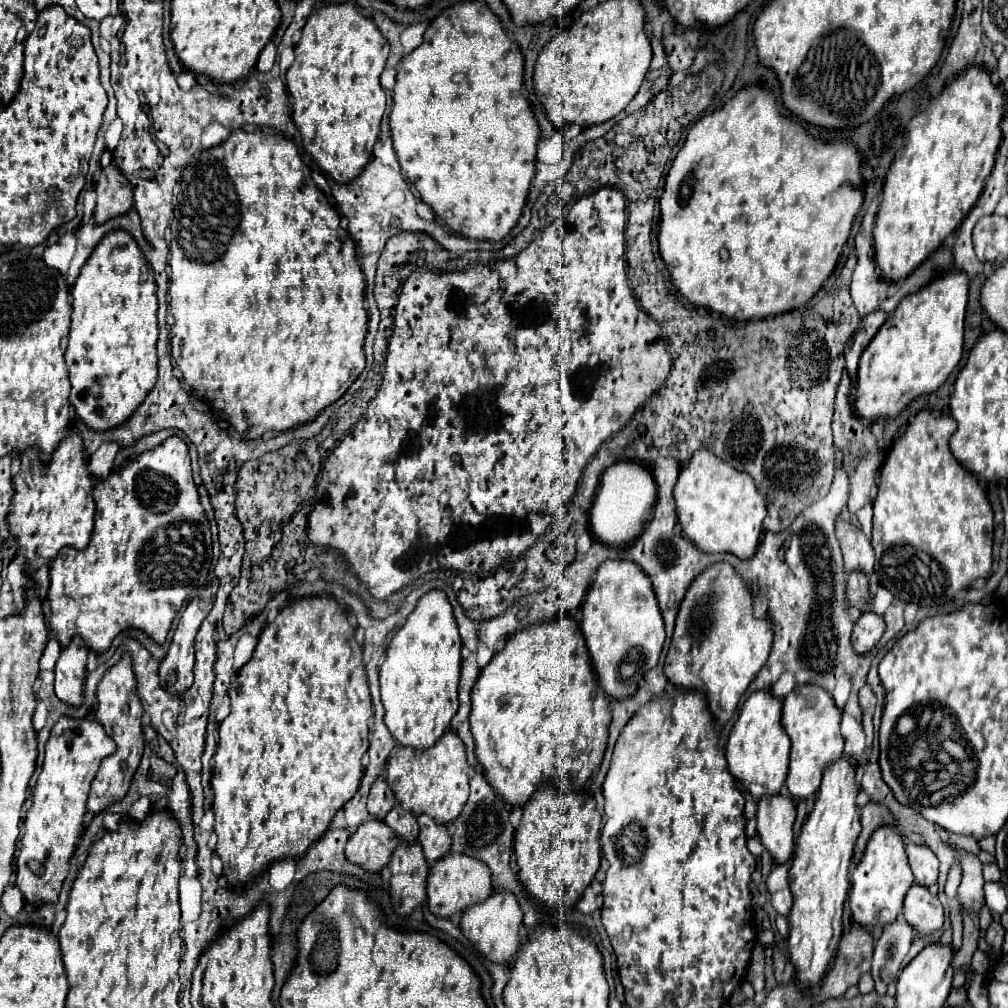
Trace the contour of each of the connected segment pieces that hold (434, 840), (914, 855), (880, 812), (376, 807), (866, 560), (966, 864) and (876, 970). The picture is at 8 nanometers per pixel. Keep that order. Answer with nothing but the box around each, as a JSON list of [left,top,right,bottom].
[[418,814,452,864],[906,844,938,886],[854,804,894,864],[368,776,396,820],[836,516,874,574],[940,828,986,968],[872,920,914,994]]

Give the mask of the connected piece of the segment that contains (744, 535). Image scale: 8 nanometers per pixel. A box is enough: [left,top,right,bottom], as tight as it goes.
[674,448,766,558]

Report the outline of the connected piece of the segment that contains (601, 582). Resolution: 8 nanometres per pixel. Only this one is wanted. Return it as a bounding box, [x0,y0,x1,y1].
[580,560,664,700]

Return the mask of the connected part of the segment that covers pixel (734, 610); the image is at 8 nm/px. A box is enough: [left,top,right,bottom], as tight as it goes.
[664,560,774,724]

